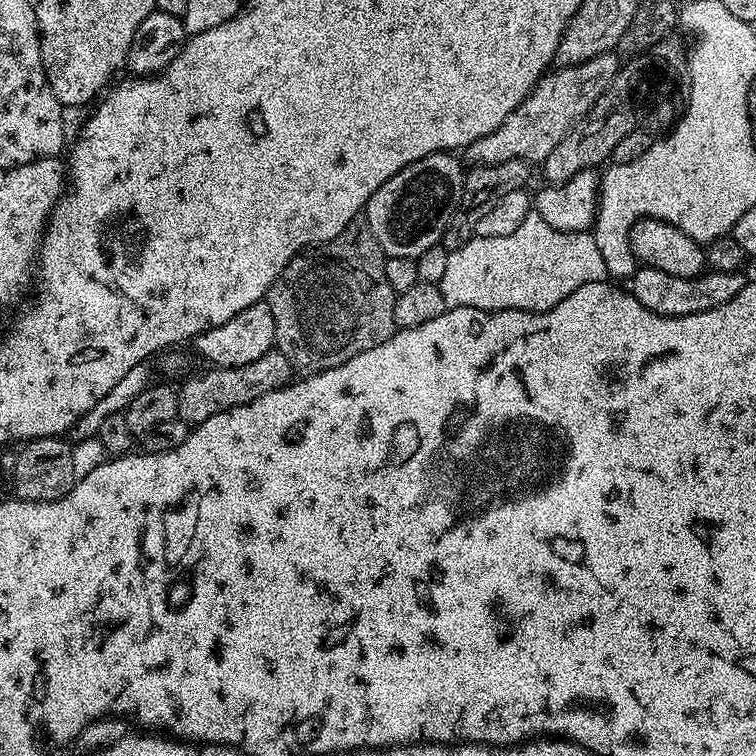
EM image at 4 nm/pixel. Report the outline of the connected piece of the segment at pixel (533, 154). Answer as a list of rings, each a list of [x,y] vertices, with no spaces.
[[[603,52],[581,64],[565,64],[549,71],[534,86],[534,90],[514,109],[510,118],[494,130],[494,134],[486,134],[486,138],[478,138],[466,150],[466,156],[472,159],[473,165],[497,164],[510,162],[510,158],[518,158],[529,162],[542,162],[566,138],[572,125],[580,117],[592,109],[594,102],[608,88],[608,83],[616,77],[618,71],[617,57],[612,52]]]

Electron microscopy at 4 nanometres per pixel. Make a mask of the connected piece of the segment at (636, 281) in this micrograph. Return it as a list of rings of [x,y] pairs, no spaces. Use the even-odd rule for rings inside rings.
[[[637,267],[636,273],[630,278],[630,291],[632,296],[646,310],[662,316],[685,316],[686,314],[698,314],[702,310],[714,310],[714,306],[722,306],[738,294],[746,283],[743,271],[715,272],[705,271],[694,278],[674,278],[670,274],[662,274],[662,270]]]

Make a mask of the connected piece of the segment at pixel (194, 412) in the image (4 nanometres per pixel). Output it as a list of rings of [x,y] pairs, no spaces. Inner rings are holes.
[[[279,350],[262,354],[262,358],[255,362],[246,362],[246,366],[233,368],[207,369],[209,372],[200,372],[192,376],[184,385],[178,388],[179,419],[186,421],[190,426],[206,422],[206,418],[214,418],[214,414],[222,414],[226,410],[234,410],[238,406],[246,406],[254,402],[254,398],[262,398],[262,394],[270,394],[279,388],[286,388],[294,380],[292,363]]]

